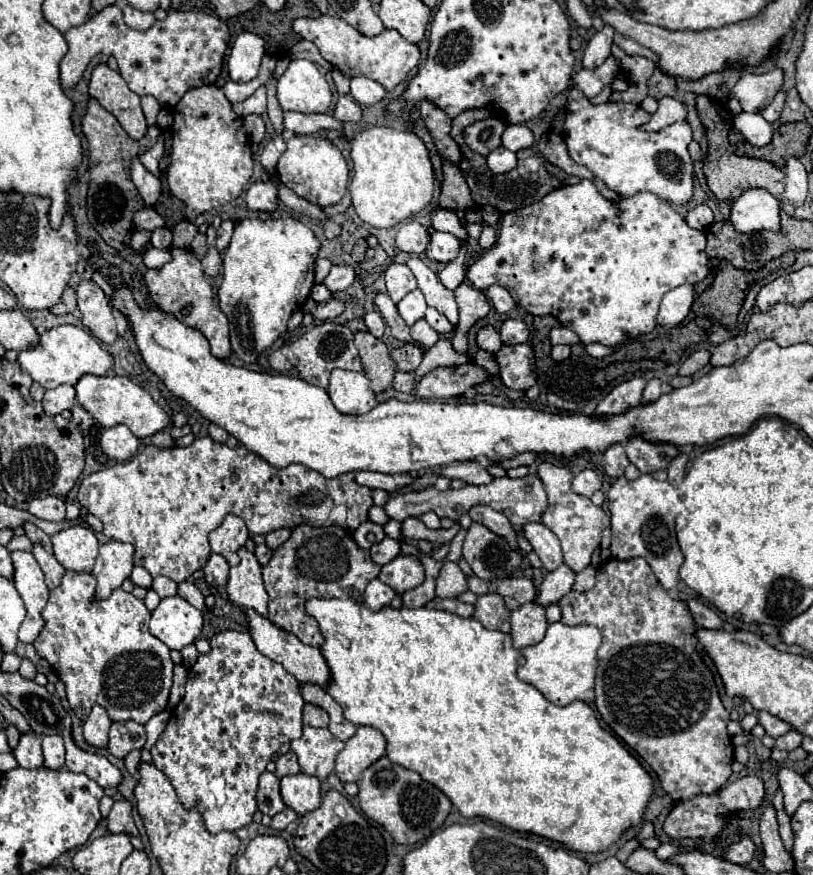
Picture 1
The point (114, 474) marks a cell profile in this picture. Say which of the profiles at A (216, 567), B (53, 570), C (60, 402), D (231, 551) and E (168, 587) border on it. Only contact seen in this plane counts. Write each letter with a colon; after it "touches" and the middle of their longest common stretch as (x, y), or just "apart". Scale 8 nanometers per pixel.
A: touches (207, 561)
B: apart
C: apart
D: touches (221, 524)
E: touches (168, 577)

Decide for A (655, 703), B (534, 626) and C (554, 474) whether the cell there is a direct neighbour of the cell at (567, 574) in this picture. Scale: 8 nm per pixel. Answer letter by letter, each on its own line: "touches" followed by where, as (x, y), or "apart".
A: touches (563, 596)
B: touches (539, 604)
C: touches (570, 568)

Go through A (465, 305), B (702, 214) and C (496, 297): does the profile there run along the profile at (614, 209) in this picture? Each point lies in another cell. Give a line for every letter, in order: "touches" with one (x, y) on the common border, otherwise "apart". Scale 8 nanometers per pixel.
A: touches (477, 288)
B: touches (695, 228)
C: touches (505, 288)

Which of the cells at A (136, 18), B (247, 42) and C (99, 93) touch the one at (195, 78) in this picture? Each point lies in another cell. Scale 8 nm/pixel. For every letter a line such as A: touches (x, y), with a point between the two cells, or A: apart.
A: touches (130, 26)
B: touches (226, 54)
C: touches (127, 84)

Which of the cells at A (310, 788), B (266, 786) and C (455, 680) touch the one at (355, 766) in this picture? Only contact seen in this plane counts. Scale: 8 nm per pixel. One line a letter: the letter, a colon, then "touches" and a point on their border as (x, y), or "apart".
A: apart
B: apart
C: touches (377, 730)

